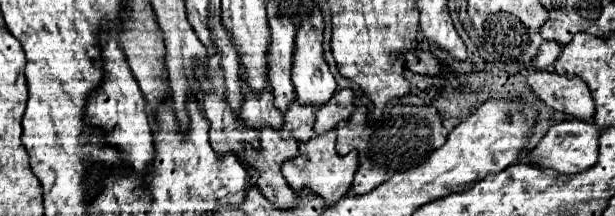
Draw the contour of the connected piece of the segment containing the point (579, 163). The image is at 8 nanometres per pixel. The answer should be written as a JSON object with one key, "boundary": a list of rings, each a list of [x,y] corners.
{"boundary":[[[571,118],[563,122],[553,122],[547,134],[539,140],[539,144],[527,154],[527,158],[531,160],[531,164],[537,164],[541,168],[551,168],[561,174],[577,174],[591,168],[597,162],[597,136],[599,128],[585,120]]]}

